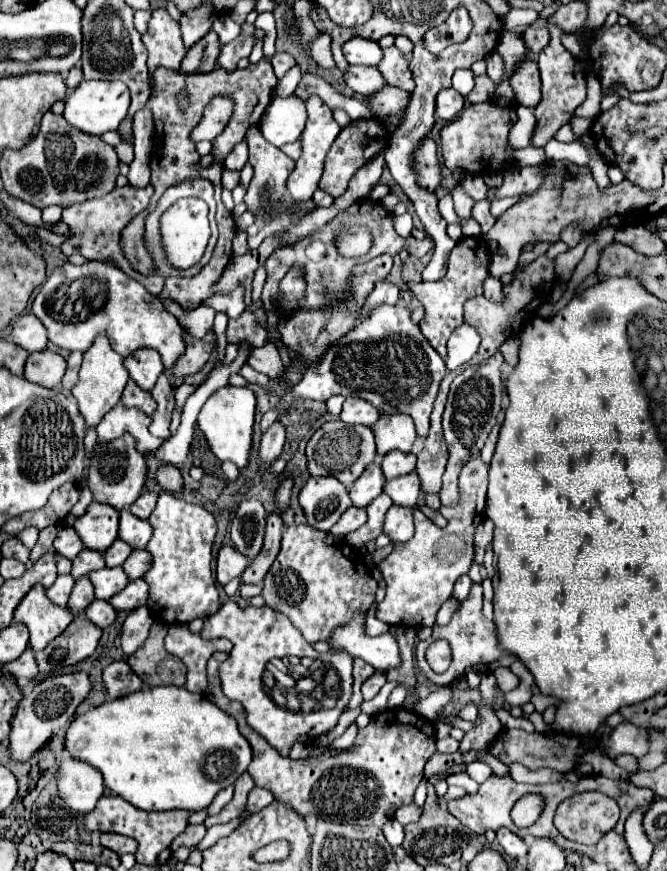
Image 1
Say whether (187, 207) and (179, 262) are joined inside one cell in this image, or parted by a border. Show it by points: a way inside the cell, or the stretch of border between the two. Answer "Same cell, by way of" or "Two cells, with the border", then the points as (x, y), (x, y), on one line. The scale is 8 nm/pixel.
Same cell, by way of (184, 235)

